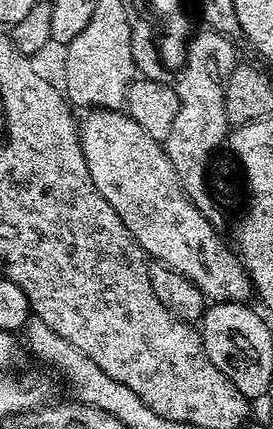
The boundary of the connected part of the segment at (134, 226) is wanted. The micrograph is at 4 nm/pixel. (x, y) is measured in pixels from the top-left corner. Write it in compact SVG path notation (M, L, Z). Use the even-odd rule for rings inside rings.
M90 109L83 113L86 114L84 114L83 117L80 117L82 150L84 151L86 162L88 163L88 171L92 175L92 183L96 183L96 191L100 191L100 195L104 195L104 199L108 199L110 206L118 212L120 219L124 223L124 227L128 227L130 234L140 243L140 247L145 251L147 258L158 261L161 265L172 267L177 273L187 277L187 279L189 279L189 281L191 281L191 283L193 283L211 302L249 302L251 300L249 298L250 293L252 297L252 282L243 258L239 256L233 248L230 250L229 247L222 242L221 235L214 230L214 225L210 222L211 218L203 213L202 210L190 200L190 196L186 194L184 187L180 183L180 179L176 175L176 167L172 167L172 159L168 159L163 142L152 139L152 135L148 135L148 131L144 131L144 127L140 127L140 123L133 121L125 112L115 111L113 109Z

